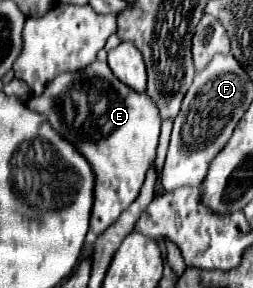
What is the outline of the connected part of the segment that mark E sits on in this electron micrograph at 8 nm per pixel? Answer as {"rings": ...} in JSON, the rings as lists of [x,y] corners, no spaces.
{"rings":[[[94,61],[76,73],[58,75],[40,97],[28,101],[28,107],[46,115],[50,125],[82,151],[96,173],[94,209],[86,235],[86,247],[90,247],[136,201],[142,189],[144,177],[156,159],[160,137],[158,107],[146,93],[126,87],[102,61]]]}

